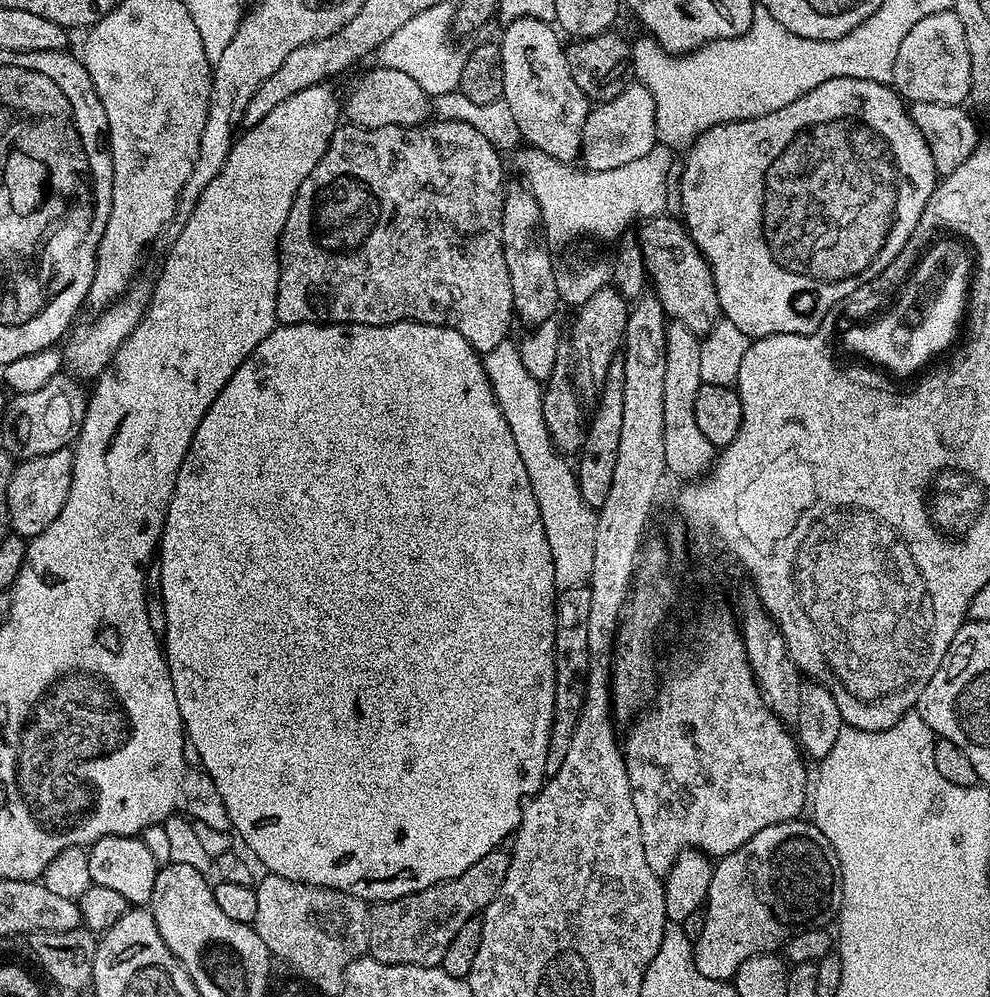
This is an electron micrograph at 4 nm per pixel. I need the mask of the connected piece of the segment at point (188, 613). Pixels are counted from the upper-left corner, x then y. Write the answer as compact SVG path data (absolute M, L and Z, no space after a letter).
M403 320L403 321L402 321L402 322L398 322L398 323L397 323L397 324L383 324L383 325L382 325L382 326L366 326L366 325L365 325L365 324L280 324L280 325L279 325L279 326L277 326L277 327L275 327L275 328L273 328L273 329L272 329L272 333L270 333L270 335L269 335L269 336L267 336L267 337L266 337L266 338L262 338L262 342L258 342L258 346L254 346L254 350L253 350L253 351L252 351L252 352L251 352L251 353L250 353L250 354L249 354L249 356L248 356L248 357L247 357L247 358L246 358L246 362L242 362L242 366L238 366L238 370L234 370L234 374L233 374L233 375L232 375L232 377L231 377L231 378L230 378L230 382L226 382L226 386L225 386L225 387L224 387L224 389L223 389L223 390L222 390L222 394L218 394L218 398L214 398L214 402L213 402L213 403L212 403L212 405L211 405L211 406L210 406L210 410L206 410L206 414L205 414L205 415L204 415L204 417L203 417L203 418L202 418L202 422L198 422L198 430L194 430L194 438L193 438L193 439L192 439L192 441L191 441L191 442L190 442L190 450L189 450L189 451L188 451L188 453L187 453L187 454L186 454L186 458L182 458L182 466L181 466L181 467L180 467L180 469L179 469L179 470L178 470L178 478L177 478L177 479L176 479L176 481L175 481L175 482L174 482L174 491L173 491L173 492L172 492L172 497L171 497L171 498L170 498L170 506L169 506L169 507L168 507L168 513L167 513L167 514L166 514L166 518L165 518L165 519L164 519L164 532L163 532L163 533L162 533L162 535L160 535L160 547L159 547L159 549L158 549L158 563L159 563L159 565L160 565L160 581L161 581L161 582L162 582L162 598L163 598L163 599L164 599L164 609L165 609L165 610L166 610L166 630L165 630L165 631L164 631L164 635L163 635L163 637L162 637L162 647L163 647L163 649L164 649L164 657L166 657L166 659L168 659L168 669L169 669L169 670L170 670L170 682L174 682L174 698L178 698L178 714L182 714L182 722L183 722L183 723L184 723L184 734L185 734L185 737L186 737L186 740L187 740L187 743L189 743L189 744L192 744L192 745L193 745L193 746L194 746L194 750L195 750L195 751L196 751L196 753L197 753L197 754L198 754L198 758L199 758L199 759L200 759L200 762L199 762L199 767L200 767L200 768L201 768L201 769L203 769L203 771L205 771L205 772L207 772L207 773L208 773L208 776L209 776L209 777L210 777L210 778L211 778L211 780L212 780L212 781L213 781L213 782L214 782L214 786L215 786L215 787L216 787L216 789L217 789L217 790L218 790L218 794L222 794L222 802L223 802L223 803L224 803L224 805L225 805L225 806L226 806L226 814L227 814L227 815L228 815L228 822L229 822L229 825L231 825L231 827L232 827L232 828L233 828L233 829L234 829L234 828L235 828L235 827L236 827L236 832L237 832L237 834L238 834L238 835L240 835L240 840L241 840L241 842L242 842L242 843L244 843L244 844L245 844L245 846L246 846L246 847L248 847L248 848L249 848L249 850L250 850L250 851L252 851L252 852L253 852L253 854L254 854L254 855L256 855L256 856L257 856L257 858L258 858L258 859L260 859L260 864L261 864L261 866L262 866L262 867L264 867L264 870L267 870L267 871L268 871L268 872L269 872L269 873L271 873L271 875L274 875L274 876L281 876L281 877L282 877L282 878L286 878L286 879L287 879L287 880L293 880L293 881L294 881L294 882L298 882L298 883L299 883L299 884L313 884L313 885L314 885L314 887L316 887L316 888L333 888L333 889L334 889L334 890L338 890L338 891L339 891L339 892L345 892L345 893L346 893L346 894L354 894L354 895L355 895L355 896L357 896L357 897L358 897L358 898L359 898L359 900L367 900L367 901L369 901L369 902L379 902L379 901L382 901L382 900L397 900L397 899L398 899L398 898L402 898L402 897L403 897L403 896L405 896L405 895L406 895L406 894L414 894L414 893L415 893L415 892L417 892L417 891L418 891L418 890L426 890L426 886L434 886L434 885L435 885L435 884L437 884L437 883L438 883L438 882L442 882L442 881L443 881L443 880L449 880L449 879L450 879L450 878L458 878L458 874L462 874L462 870L470 870L470 866L474 866L474 862L478 862L478 858L483 858L483 856L484 856L484 855L486 855L486 854L490 854L490 850L494 850L494 849L495 849L495 848L499 848L499 847L500 847L500 843L501 843L501 842L503 842L503 840L506 840L506 839L509 839L509 837L511 837L511 836L512 836L512 835L513 835L513 833L515 833L515 831L516 831L516 829L517 829L517 828L519 828L519 827L520 827L520 819L521 819L521 818L522 818L522 814L523 814L523 813L524 813L524 806L525 806L525 803L526 803L526 801L527 801L527 800L528 800L528 799L529 799L529 798L531 798L531 797L533 797L533 796L535 796L535 795L536 795L536 793L537 793L537 792L539 792L539 791L540 791L540 789L541 789L541 788L543 788L543 787L544 787L544 785L545 785L545 783L546 783L546 777L545 777L545 775L544 775L544 771L545 771L545 770L546 770L546 754L547 754L547 753L548 753L548 743L549 743L549 742L550 742L550 726L551 726L551 725L552 725L552 715L553 715L553 714L554 714L554 634L555 634L555 633L556 633L556 598L557 598L557 595L558 595L558 593L557 593L557 590L556 590L556 583L555 583L555 582L554 582L554 558L550 558L550 542L546 542L546 530L544 530L544 529L543 529L543 528L542 528L542 514L538 514L538 501L536 501L536 500L535 500L535 499L534 499L534 490L533 490L533 489L532 489L532 487L531 487L531 486L530 486L530 477L529 477L529 476L528 476L528 475L526 475L526 465L524 465L524 463L523 463L523 462L522 462L522 458L521 458L521 457L520 457L520 456L519 456L519 455L518 455L518 446L514 446L514 434L510 434L510 426L509 426L509 425L508 425L508 423L507 423L507 422L506 422L506 418L505 418L505 417L504 417L504 415L503 415L503 414L502 414L502 410L501 410L501 409L500 409L500 407L499 407L499 406L498 406L498 402L497 402L497 401L496 401L496 395L495 395L495 394L494 394L494 390L493 390L493 389L492 389L492 387L491 387L491 386L490 386L490 382L489 382L489 381L488 381L488 375L487 375L487 374L486 374L486 370L485 370L485 369L484 369L484 361L483 361L483 359L482 359L482 356L481 356L481 353L478 353L478 352L475 352L475 351L474 351L474 349L473 349L473 348L472 348L472 347L471 347L471 346L470 346L470 342L466 342L466 338L462 338L462 334L458 334L458 330L450 330L450 329L449 329L449 328L443 328L443 327L442 327L442 326L430 326L430 325L429 325L429 324L419 324L419 323L418 323L418 322L414 322L414 321L413 321L413 320Z

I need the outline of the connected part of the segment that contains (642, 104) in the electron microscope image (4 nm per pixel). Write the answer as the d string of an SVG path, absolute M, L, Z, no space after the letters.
M628 82L611 98L597 103L589 111L588 117L586 118L586 126L584 127L584 146L582 149L583 167L589 172L615 170L618 166L626 166L626 162L635 162L635 160L643 156L653 155L657 144L654 98L651 97L650 90L644 84Z

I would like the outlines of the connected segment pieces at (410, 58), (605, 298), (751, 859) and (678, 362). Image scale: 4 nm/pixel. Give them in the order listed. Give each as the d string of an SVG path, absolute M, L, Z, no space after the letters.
M444 2L430 6L430 10L422 10L422 14L414 14L414 18L406 22L406 26L398 26L398 30L394 30L390 38L386 38L378 54L379 63L390 70L402 70L402 74L414 78L414 82L418 82L418 86L422 86L422 90L430 98L436 98L451 88L453 91L462 78L465 58L465 53L460 52L459 46L452 41L453 33L450 29L453 24L453 9L447 8L447 3Z
M612 286L599 288L594 295L585 299L572 324L570 346L573 362L573 380L581 397L597 399L608 378L609 368L623 345L625 326L628 321L628 302Z
M807 819L787 820L766 830L758 830L750 842L738 846L730 857L732 863L732 880L713 879L708 890L705 914L705 926L702 934L694 943L692 961L696 963L698 974L715 980L731 981L736 975L738 966L746 958L756 956L759 952L775 953L783 949L791 936L807 928L823 929L840 915L842 902L842 882L840 881L840 863L834 846L818 830L815 823Z
M669 323L666 334L666 391L662 401L662 447L666 449L666 466L671 475L681 476L681 481L692 482L711 469L718 449L698 430L694 418L694 398L698 398L702 378L700 353L701 337L686 326Z

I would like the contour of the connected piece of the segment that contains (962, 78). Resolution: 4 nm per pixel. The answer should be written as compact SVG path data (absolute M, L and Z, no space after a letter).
M954 11L930 14L930 18L922 18L906 38L902 38L902 46L898 46L898 58L894 58L894 78L897 92L908 102L938 102L939 104L963 105L969 99L970 90L970 50L966 47L966 30L962 30L962 21Z

